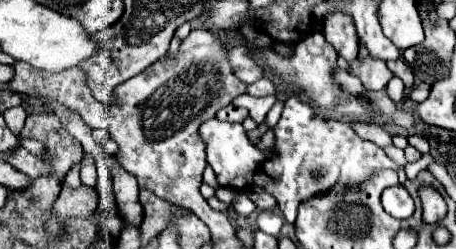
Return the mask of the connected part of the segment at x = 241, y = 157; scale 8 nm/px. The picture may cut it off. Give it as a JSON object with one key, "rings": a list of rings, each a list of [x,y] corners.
{"rings":[[[289,97],[285,101],[285,109],[283,109],[277,125],[273,128],[273,132],[277,141],[275,141],[274,147],[267,151],[259,151],[257,147],[253,147],[249,143],[247,133],[241,123],[227,123],[227,121],[219,121],[219,119],[209,119],[203,123],[201,137],[207,141],[207,163],[213,167],[219,187],[235,187],[235,189],[243,189],[247,185],[263,187],[265,191],[269,191],[277,199],[281,213],[291,224],[295,223],[297,207],[303,199],[331,189],[337,183],[337,179],[343,185],[361,185],[377,169],[401,171],[401,167],[395,161],[391,161],[381,147],[377,147],[371,141],[361,139],[349,123],[339,123],[339,121],[329,119],[325,113],[303,103],[299,97]]]}

